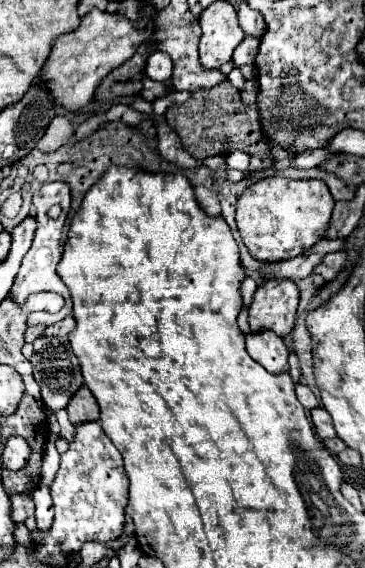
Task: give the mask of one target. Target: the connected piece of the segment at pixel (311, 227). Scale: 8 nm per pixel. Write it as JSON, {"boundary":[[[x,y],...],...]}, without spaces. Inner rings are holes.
{"boundary":[[[264,178],[250,184],[238,200],[236,224],[252,258],[280,262],[296,258],[324,238],[334,208],[334,198],[322,180]]]}

